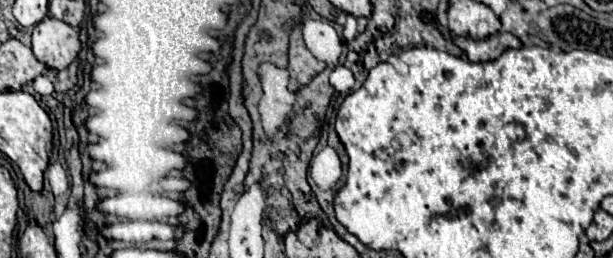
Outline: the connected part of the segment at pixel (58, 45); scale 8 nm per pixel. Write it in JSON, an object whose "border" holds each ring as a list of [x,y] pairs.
{"border":[[[44,18],[34,26],[32,52],[52,70],[68,68],[80,52],[78,32],[56,18]]]}

